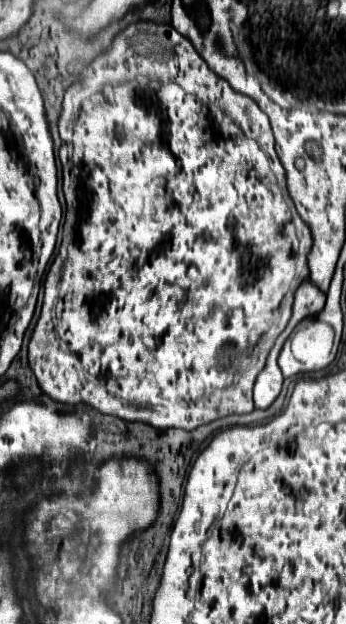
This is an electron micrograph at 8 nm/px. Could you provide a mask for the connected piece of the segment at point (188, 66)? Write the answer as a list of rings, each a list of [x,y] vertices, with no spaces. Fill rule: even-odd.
[[[139,21],[139,23],[133,23],[133,25],[129,25],[129,27],[127,27],[127,29],[125,29],[125,31],[121,31],[121,33],[119,33],[119,35],[117,35],[117,37],[115,37],[115,41],[113,41],[113,45],[111,45],[111,49],[109,49],[109,51],[107,51],[107,53],[103,53],[103,55],[101,55],[101,57],[97,57],[97,59],[95,59],[95,61],[93,61],[93,63],[91,63],[91,65],[89,65],[89,67],[87,67],[87,69],[85,69],[85,71],[83,71],[83,77],[81,77],[81,81],[79,81],[79,83],[73,83],[73,85],[71,85],[71,87],[69,87],[69,89],[67,89],[67,91],[65,91],[65,99],[63,99],[63,111],[61,111],[61,117],[59,117],[59,131],[61,131],[61,139],[63,139],[63,145],[61,145],[61,149],[59,149],[59,157],[61,157],[61,167],[63,167],[63,193],[65,193],[65,201],[67,201],[67,213],[65,213],[65,225],[63,225],[63,245],[61,245],[61,251],[59,251],[59,255],[57,255],[57,259],[55,259],[55,263],[53,263],[53,267],[51,267],[51,271],[49,271],[49,275],[47,275],[47,281],[45,281],[45,305],[43,305],[43,313],[41,313],[41,319],[39,319],[39,323],[37,323],[37,327],[35,327],[35,331],[33,331],[33,337],[31,337],[31,343],[29,343],[29,365],[31,365],[31,369],[33,369],[33,373],[35,373],[35,377],[37,377],[37,381],[39,381],[39,385],[41,385],[41,389],[43,389],[43,391],[45,391],[45,393],[47,393],[47,395],[49,395],[49,397],[51,397],[51,399],[55,399],[55,401],[61,401],[61,403],[67,403],[67,405],[77,405],[77,403],[89,403],[89,405],[91,405],[91,407],[95,407],[95,409],[99,409],[99,411],[101,411],[101,413],[107,413],[107,415],[117,415],[117,417],[121,417],[121,419],[125,419],[125,421],[143,421],[143,423],[149,423],[149,425],[153,425],[153,427],[157,427],[157,429],[167,429],[167,427],[177,427],[177,429],[185,429],[185,431],[193,431],[193,429],[195,429],[195,427],[199,427],[199,425],[205,425],[205,423],[211,423],[211,421],[215,421],[215,419],[221,419],[221,417],[227,417],[227,415],[233,415],[233,413],[237,413],[237,415],[241,415],[241,413],[251,413],[251,411],[253,411],[253,409],[255,409],[255,407],[253,407],[253,397],[251,397],[251,391],[253,391],[253,383],[255,383],[255,375],[257,375],[257,373],[259,373],[259,371],[261,371],[261,369],[263,369],[263,363],[265,363],[265,357],[267,357],[267,355],[265,355],[265,349],[261,349],[261,355],[257,355],[257,353],[253,353],[253,349],[255,349],[255,345],[257,345],[257,343],[259,343],[259,339],[261,339],[261,337],[263,337],[263,335],[265,335],[265,333],[267,333],[267,331],[269,331],[269,329],[271,329],[271,327],[273,327],[273,323],[275,323],[275,319],[279,319],[279,305],[281,305],[281,301],[283,301],[283,297],[285,297],[285,293],[287,293],[287,291],[289,291],[289,285],[291,285],[291,287],[293,287],[293,293],[291,293],[291,315],[292,315],[292,306],[293,306],[293,302],[294,302],[294,295],[295,295],[295,291],[296,291],[296,290],[297,290],[297,287],[299,287],[299,285],[300,285],[300,284],[301,284],[301,281],[303,281],[303,279],[309,279],[309,268],[308,268],[308,264],[307,264],[307,255],[308,255],[308,253],[309,253],[309,251],[310,251],[310,249],[311,249],[311,247],[312,247],[312,245],[313,245],[313,240],[312,240],[312,237],[311,237],[311,230],[310,230],[310,229],[309,229],[309,226],[308,226],[308,225],[307,225],[307,224],[306,224],[306,223],[305,223],[305,222],[304,222],[304,221],[303,221],[303,220],[302,220],[302,219],[301,219],[301,218],[300,218],[300,217],[299,217],[299,214],[298,214],[298,213],[297,213],[297,210],[296,210],[296,208],[295,208],[295,207],[293,207],[293,203],[291,203],[291,199],[289,199],[289,195],[287,195],[287,185],[286,185],[286,179],[285,179],[285,170],[284,170],[284,168],[283,168],[283,166],[282,166],[282,165],[281,165],[281,162],[280,162],[280,160],[279,160],[279,157],[278,157],[278,155],[277,155],[277,153],[275,153],[275,147],[273,147],[273,133],[272,133],[272,129],[271,129],[271,127],[269,127],[269,121],[267,121],[267,123],[263,123],[263,121],[265,121],[265,115],[263,115],[263,113],[259,113],[259,111],[261,111],[261,109],[259,109],[259,107],[257,107],[257,103],[255,103],[255,101],[253,101],[253,99],[249,99],[249,97],[245,97],[245,95],[241,95],[241,93],[237,93],[237,91],[233,91],[233,89],[231,89],[231,87],[229,87],[229,83],[227,83],[227,81],[223,81],[223,79],[219,79],[219,75],[215,75],[215,73],[213,73],[213,71],[211,71],[211,69],[209,69],[209,67],[207,67],[207,63],[205,63],[205,61],[203,61],[203,59],[201,59],[201,55],[199,55],[199,53],[197,53],[197,51],[195,51],[195,47],[193,47],[193,45],[191,45],[191,41],[189,41],[189,39],[185,39],[185,37],[183,37],[183,35],[179,35],[179,33],[177,33],[177,31],[175,31],[175,29],[173,29],[173,27],[169,27],[169,25],[157,25],[157,23],[149,23],[149,21]],[[247,273],[249,273],[249,275],[253,275],[253,273],[255,273],[255,275],[257,275],[257,277],[259,277],[259,279],[257,279],[257,281],[251,281],[251,279],[249,279],[249,281],[247,281],[247,279],[245,279],[245,277],[247,277]]]

